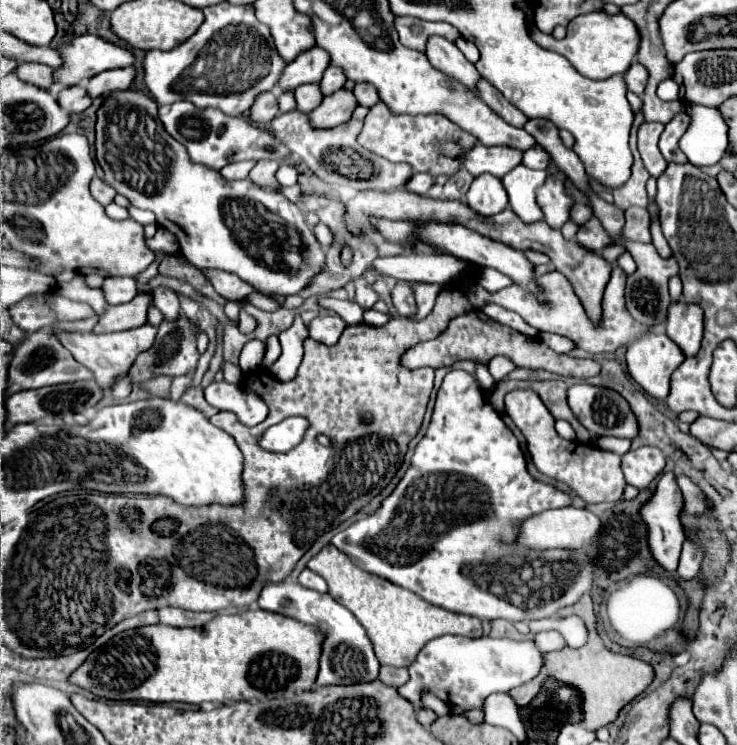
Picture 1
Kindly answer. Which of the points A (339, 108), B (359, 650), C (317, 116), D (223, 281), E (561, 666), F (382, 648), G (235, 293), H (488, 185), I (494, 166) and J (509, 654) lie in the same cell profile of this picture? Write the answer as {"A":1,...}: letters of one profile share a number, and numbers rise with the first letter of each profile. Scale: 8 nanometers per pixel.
{"A":1,"B":2,"C":1,"D":3,"E":4,"F":5,"G":3,"H":6,"I":7,"J":8}

